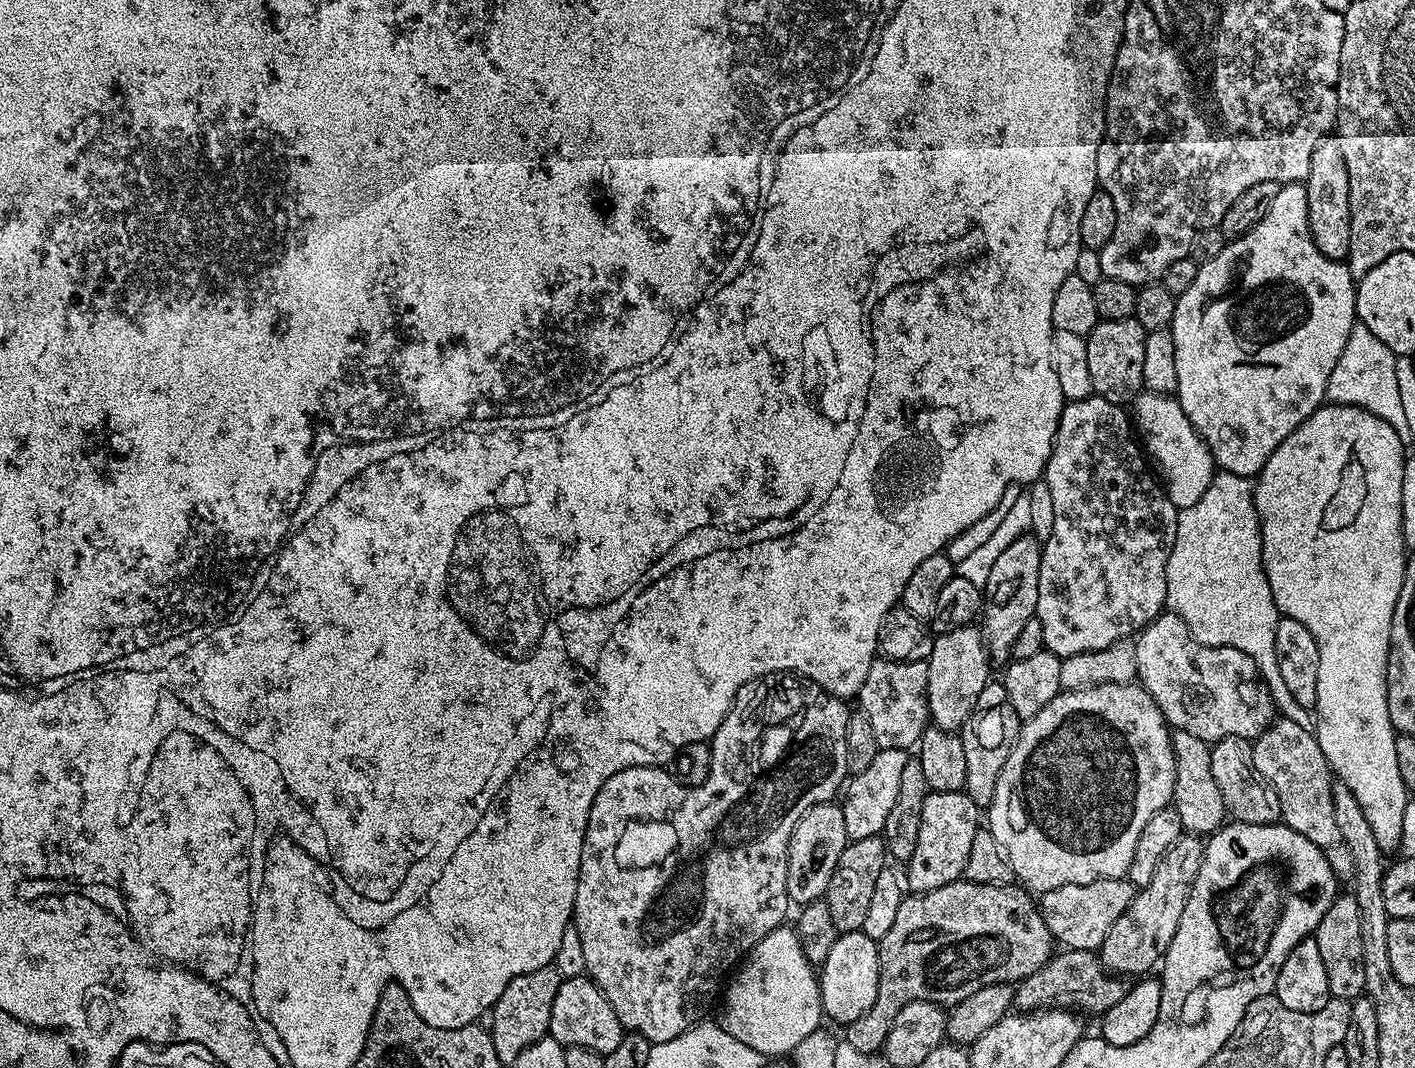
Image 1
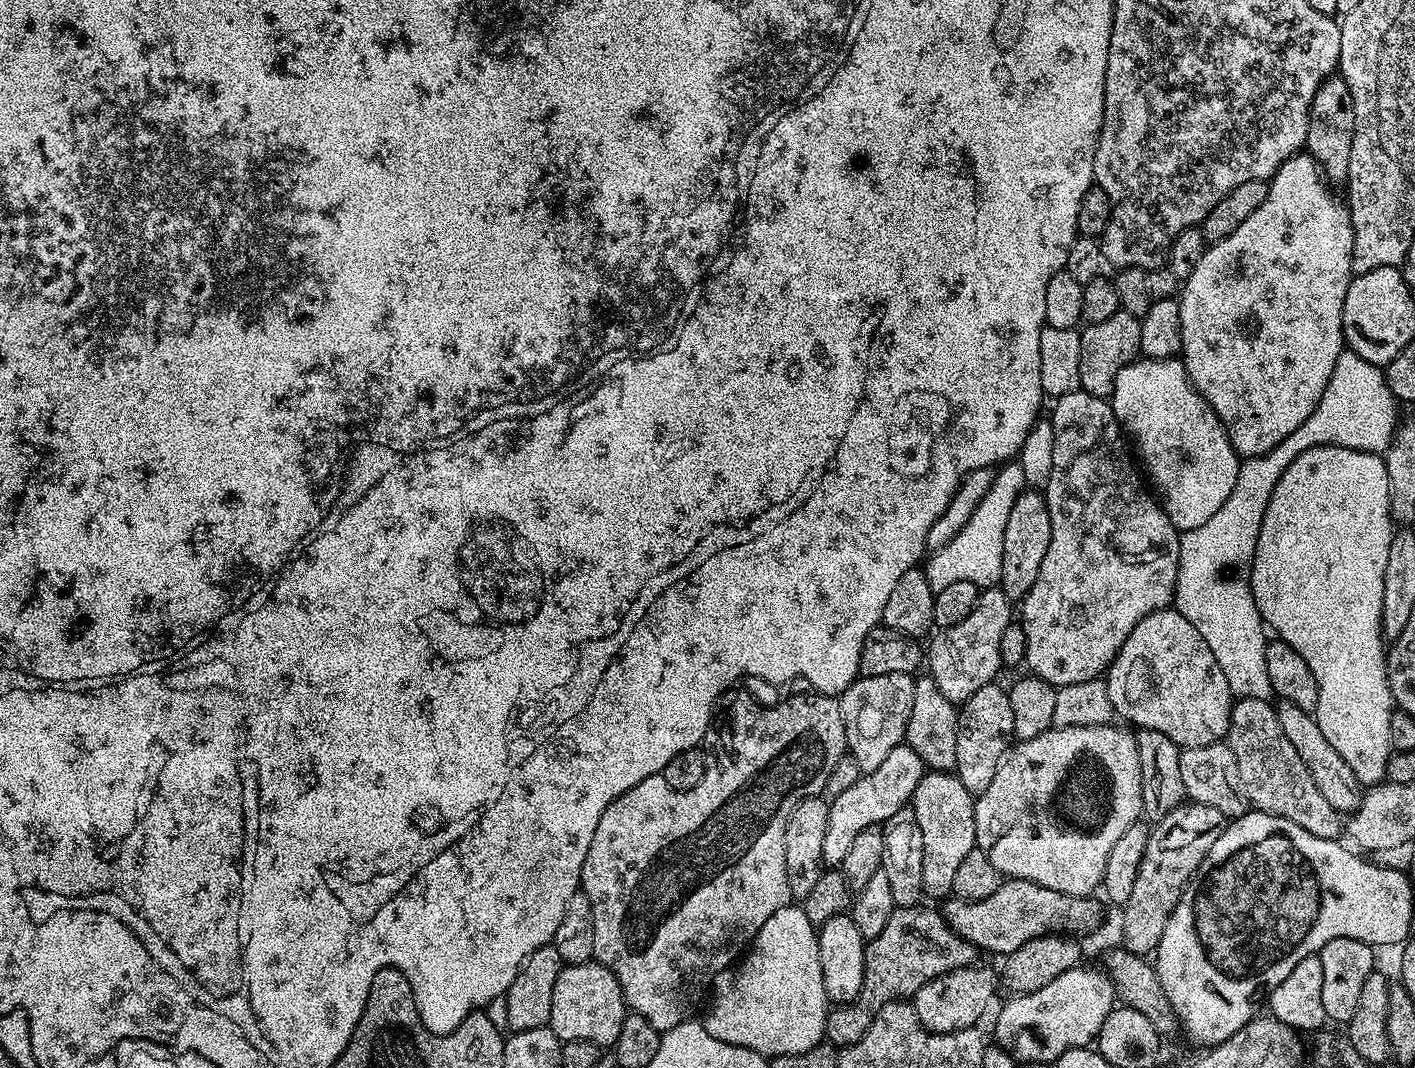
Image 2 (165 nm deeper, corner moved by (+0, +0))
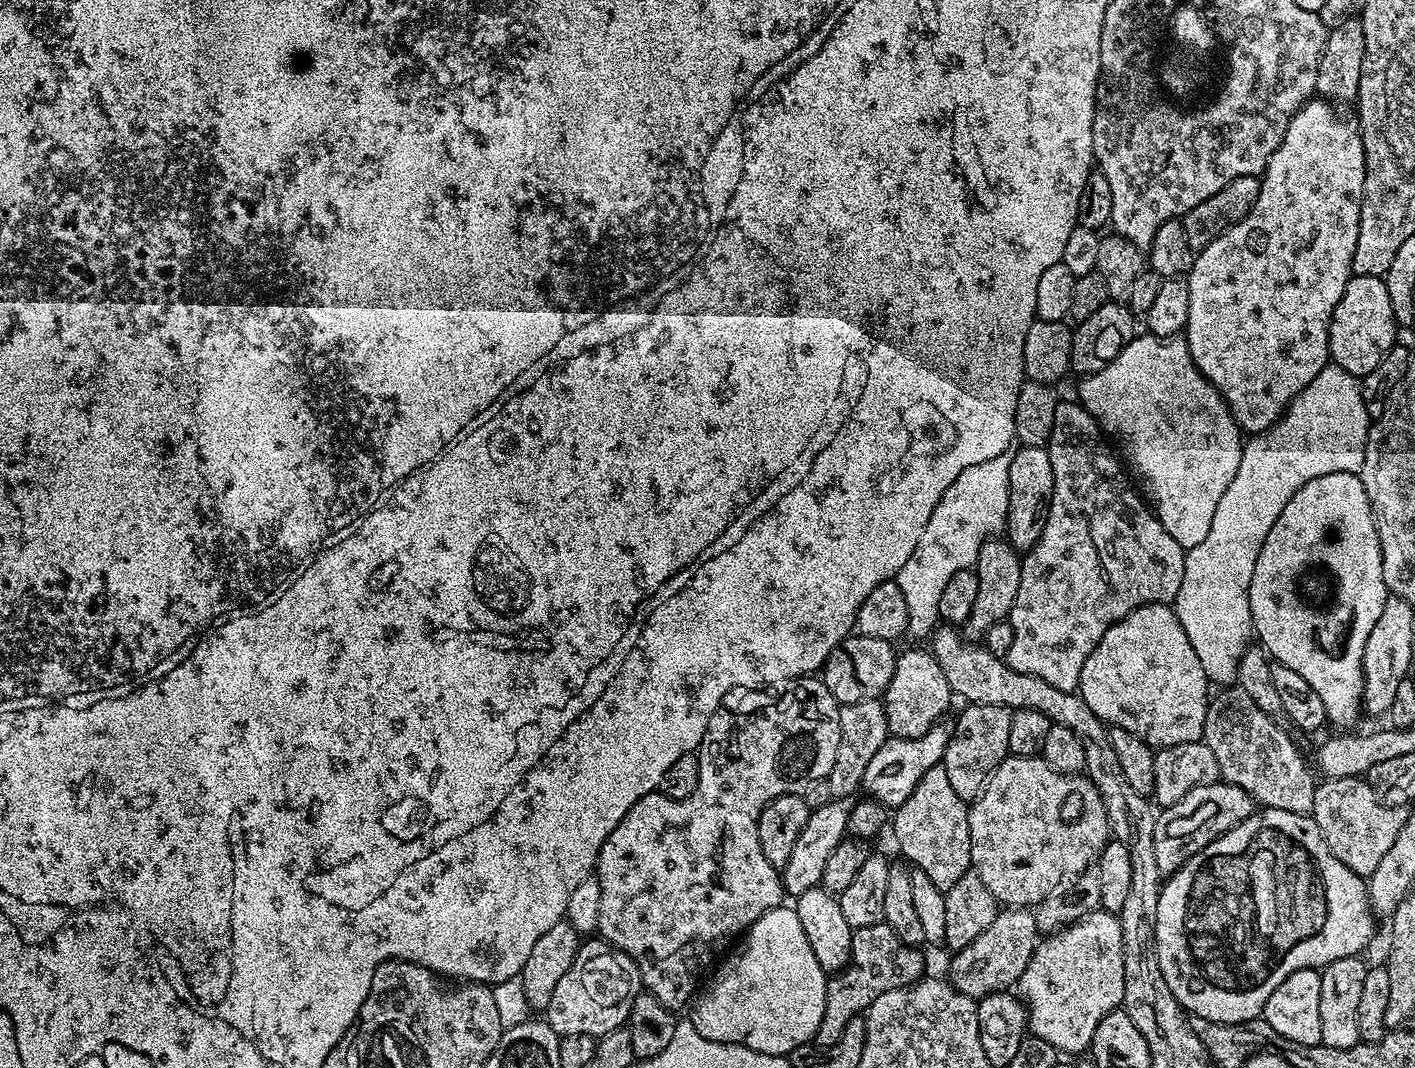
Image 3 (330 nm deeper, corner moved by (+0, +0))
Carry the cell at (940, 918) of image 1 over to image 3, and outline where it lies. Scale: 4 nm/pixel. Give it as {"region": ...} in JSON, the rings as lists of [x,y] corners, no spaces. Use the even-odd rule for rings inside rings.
{"region":[[[881,922],[855,929],[852,933],[851,962],[843,972],[833,975],[828,981],[826,1010],[815,1034],[815,1043],[821,1048],[832,1048],[848,1023],[855,1016],[867,1013],[868,1007],[882,998],[882,994],[915,984],[921,979],[925,975],[922,952],[919,947],[904,944],[888,923]]]}

